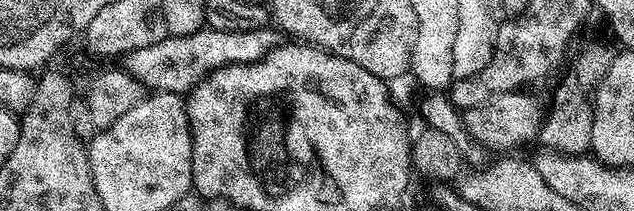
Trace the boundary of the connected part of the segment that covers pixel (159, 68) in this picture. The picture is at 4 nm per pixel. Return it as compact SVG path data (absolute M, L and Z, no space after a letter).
M202 30L189 36L166 35L164 40L132 49L124 57L126 60L123 68L135 78L138 85L146 84L149 90L177 90L179 86L192 85L202 73L212 69L216 64L221 66L252 64L254 60L261 59L271 47L268 34L269 32L265 30L254 32Z

